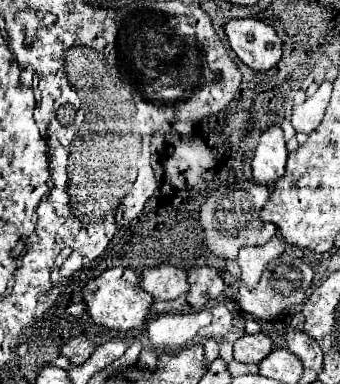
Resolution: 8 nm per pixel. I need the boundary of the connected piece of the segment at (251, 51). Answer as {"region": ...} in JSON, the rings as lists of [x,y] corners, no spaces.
{"region":[[[230,20],[226,36],[236,56],[254,72],[268,72],[282,60],[282,42],[276,30],[262,20]]]}

